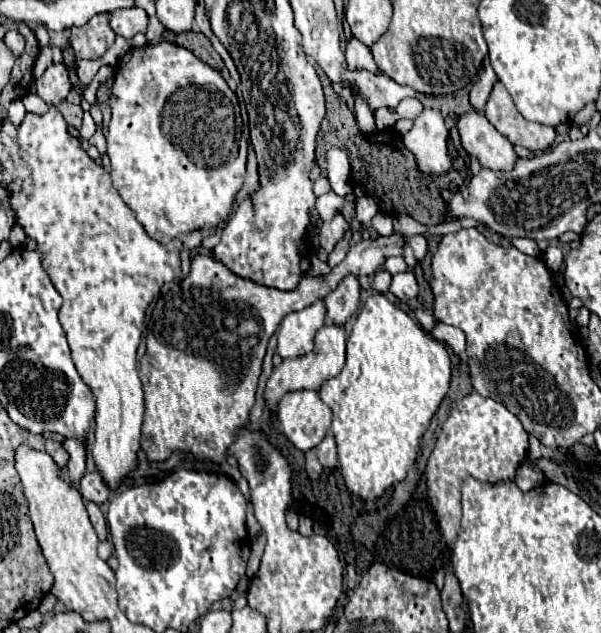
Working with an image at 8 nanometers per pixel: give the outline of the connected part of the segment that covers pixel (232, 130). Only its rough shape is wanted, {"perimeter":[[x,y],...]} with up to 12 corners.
{"perimeter":[[162,41],[116,67],[110,177],[168,243],[246,173],[236,95]]}

